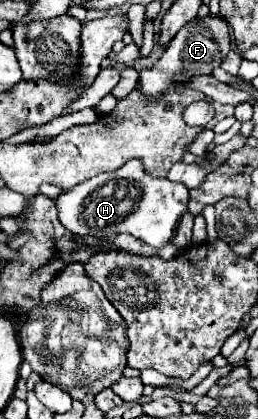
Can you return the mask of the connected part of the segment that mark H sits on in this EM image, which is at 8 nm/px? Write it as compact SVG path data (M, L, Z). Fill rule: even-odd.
M137 159L127 161L117 171L99 173L77 185L77 189L71 189L71 193L61 193L55 199L61 225L73 235L109 237L129 233L155 249L161 249L171 241L181 215L187 211L187 203L189 189L183 183L147 175Z

